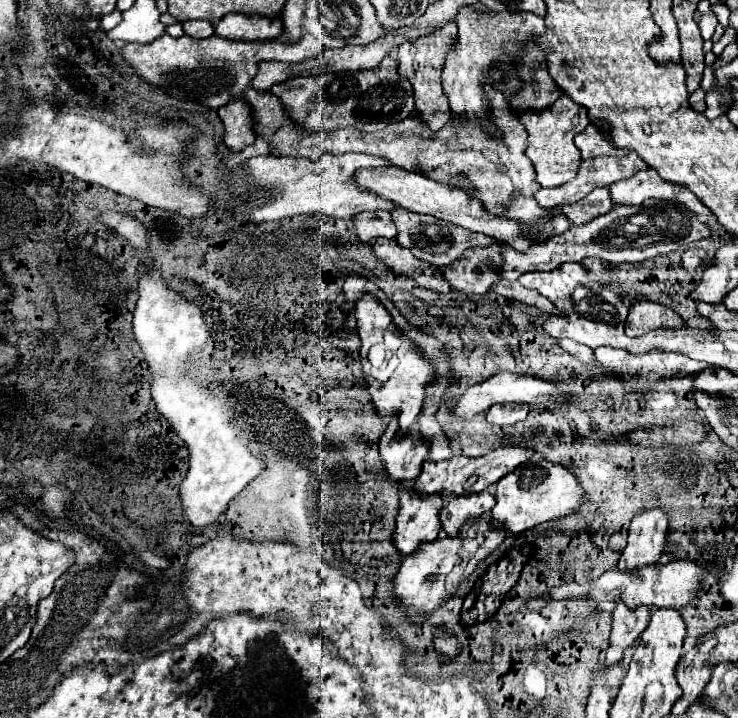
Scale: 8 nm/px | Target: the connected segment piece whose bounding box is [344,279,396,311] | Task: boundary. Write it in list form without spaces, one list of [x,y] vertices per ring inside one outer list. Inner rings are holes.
[[[346,279],[346,283],[344,283],[344,295],[346,295],[346,301],[348,299],[360,299],[364,293],[370,293],[370,295],[374,295],[384,307],[386,307],[386,311],[396,311],[396,307],[394,307],[394,303],[392,301],[388,301],[388,297],[378,289],[378,285],[374,283],[374,281],[356,281],[356,279]]]

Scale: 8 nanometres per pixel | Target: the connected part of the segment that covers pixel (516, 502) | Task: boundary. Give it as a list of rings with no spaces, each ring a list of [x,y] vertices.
[[[546,459],[516,467],[496,483],[496,507],[492,509],[494,527],[504,527],[508,535],[520,535],[530,527],[552,521],[576,511],[582,505],[584,491],[576,485],[576,477],[562,465]]]

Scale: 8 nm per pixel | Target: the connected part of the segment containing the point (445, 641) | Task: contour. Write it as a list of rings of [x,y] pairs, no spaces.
[[[444,627],[434,629],[434,647],[442,655],[442,663],[458,657],[458,653],[460,653],[460,645],[458,645],[456,637],[448,635]]]

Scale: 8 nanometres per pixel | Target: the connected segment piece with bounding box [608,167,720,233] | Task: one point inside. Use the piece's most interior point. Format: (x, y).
(646, 184)

